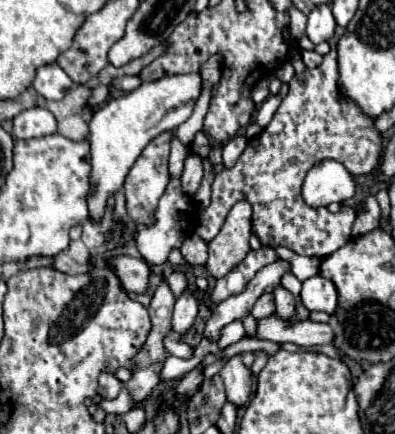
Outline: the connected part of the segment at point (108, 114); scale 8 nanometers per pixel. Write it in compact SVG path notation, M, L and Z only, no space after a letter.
M182 73L162 77L158 81L142 83L138 89L126 93L120 99L112 99L94 111L90 121L90 153L92 153L92 177L90 177L90 195L88 209L92 219L100 219L108 197L122 187L130 167L142 153L142 149L162 131L170 131L184 123L196 105L196 99L202 93L202 75L200 73Z

